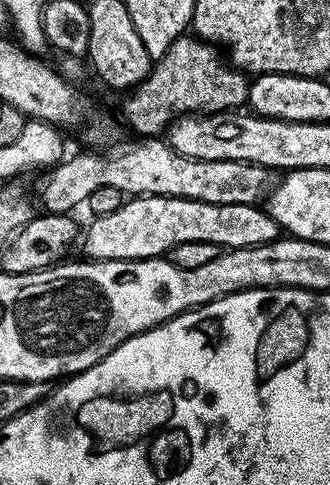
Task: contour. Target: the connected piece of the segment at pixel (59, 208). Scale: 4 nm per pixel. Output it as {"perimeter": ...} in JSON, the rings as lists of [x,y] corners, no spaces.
{"perimeter":[[[144,137],[115,148],[107,155],[81,153],[57,163],[47,174],[41,189],[42,207],[48,214],[68,214],[77,205],[82,206],[91,193],[101,187],[119,189],[129,197],[141,195],[167,195],[175,198],[199,199],[209,204],[256,204],[268,181],[270,170],[255,163],[233,161],[201,161],[186,158],[172,150],[169,143],[159,137]]]}

